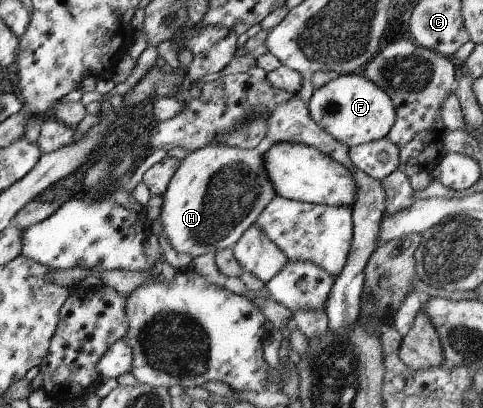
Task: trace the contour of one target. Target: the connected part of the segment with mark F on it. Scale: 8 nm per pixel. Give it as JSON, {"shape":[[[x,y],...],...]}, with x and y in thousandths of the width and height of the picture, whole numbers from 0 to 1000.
{"shape":[[[745,179],[702,184],[652,221],[636,250],[636,272],[654,309],[718,363],[799,336],[818,301],[812,248],[793,221]]]}

